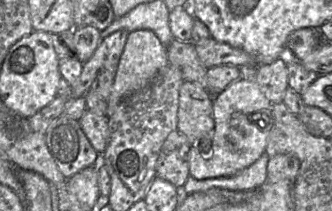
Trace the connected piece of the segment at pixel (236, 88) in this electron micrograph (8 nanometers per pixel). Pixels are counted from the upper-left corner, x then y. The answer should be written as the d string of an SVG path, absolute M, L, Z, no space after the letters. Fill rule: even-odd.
M247 73L213 96L213 117L215 126L210 151L200 151L200 139L196 139L189 150L189 174L198 180L235 175L265 153L272 128L272 103L251 73Z

